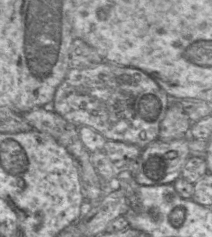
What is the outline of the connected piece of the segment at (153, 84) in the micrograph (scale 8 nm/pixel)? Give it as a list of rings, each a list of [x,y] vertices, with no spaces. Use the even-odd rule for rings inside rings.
[[[103,61],[95,67],[70,68],[50,107],[77,127],[88,126],[107,140],[133,144],[143,150],[158,139],[160,123],[170,103],[169,95],[149,74]]]

